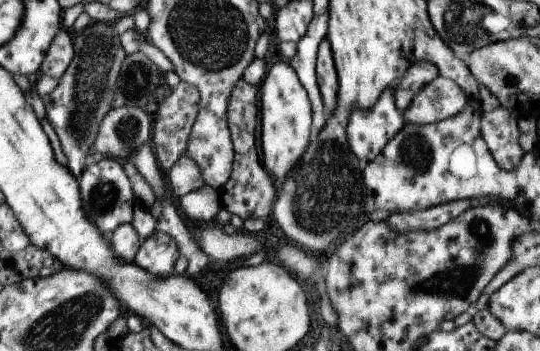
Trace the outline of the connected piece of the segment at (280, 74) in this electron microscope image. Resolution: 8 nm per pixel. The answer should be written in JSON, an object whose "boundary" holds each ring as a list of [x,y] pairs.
{"boundary":[[[283,58],[277,61],[266,71],[264,79],[258,86],[259,116],[257,142],[260,159],[264,170],[267,169],[273,179],[282,179],[286,173],[298,163],[302,153],[306,151],[309,141],[309,128],[311,127],[311,108],[304,87],[298,82],[294,69],[290,67],[288,61]]]}

